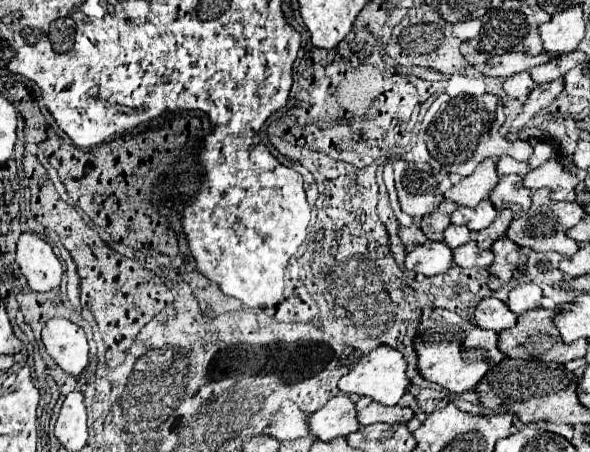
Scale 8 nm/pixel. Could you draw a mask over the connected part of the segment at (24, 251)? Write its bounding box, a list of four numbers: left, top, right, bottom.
[16,232,62,292]

